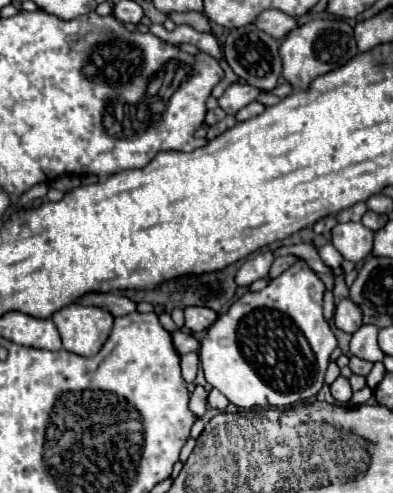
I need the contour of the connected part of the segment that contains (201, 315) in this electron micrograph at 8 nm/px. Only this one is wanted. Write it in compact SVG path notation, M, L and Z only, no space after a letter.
M186 307L184 315L186 315L186 329L192 333L208 329L218 319L218 313L208 307Z

